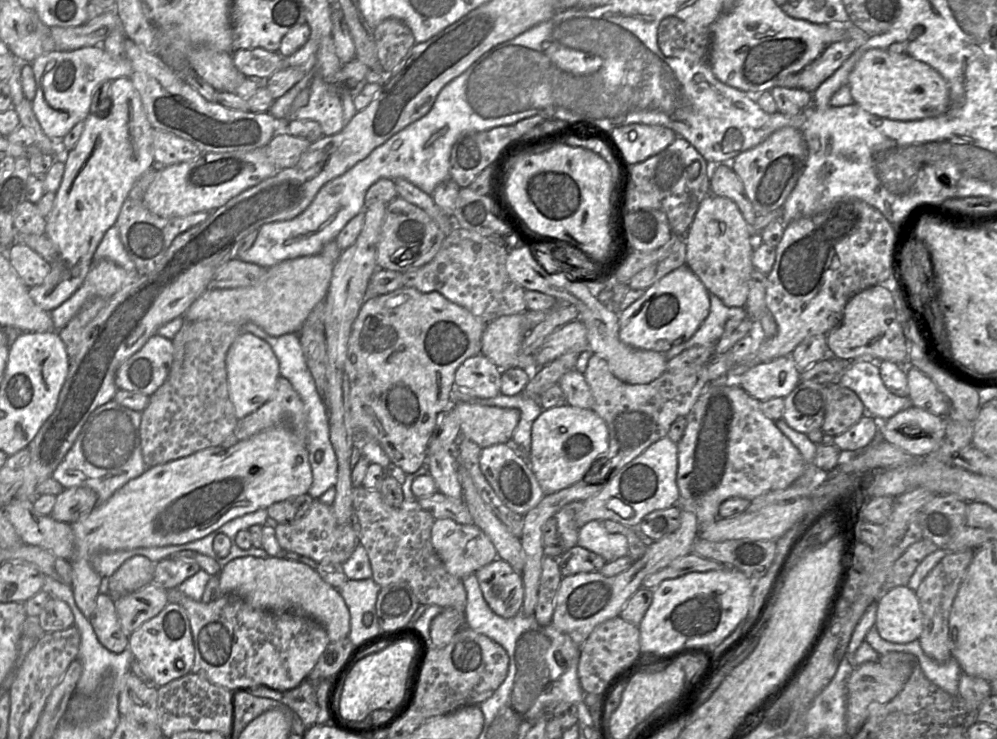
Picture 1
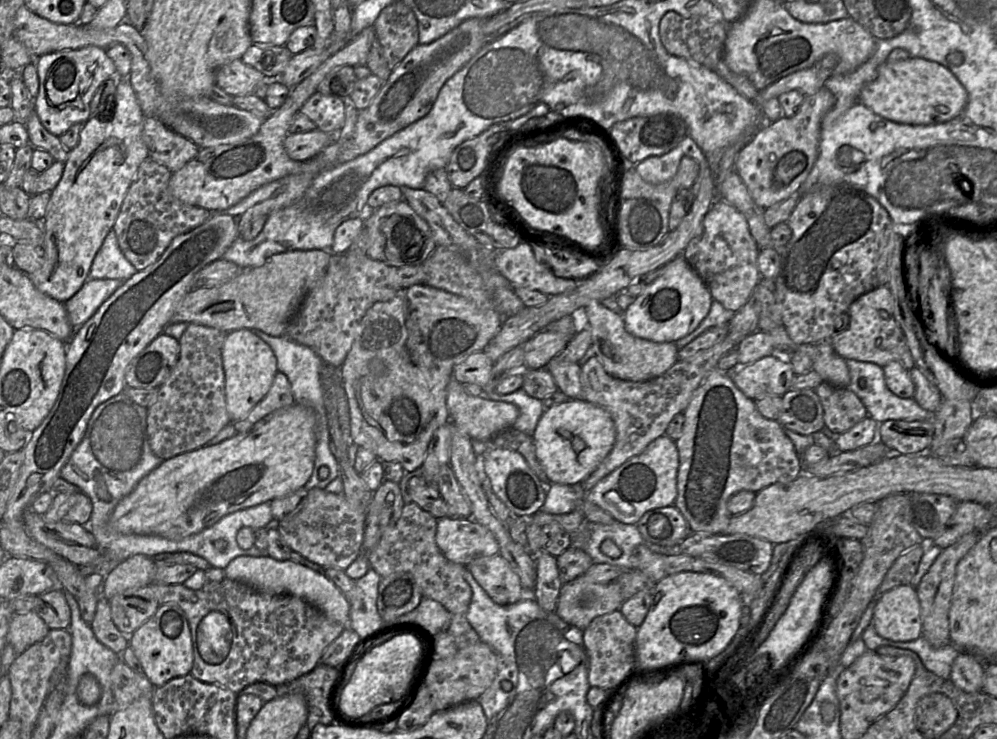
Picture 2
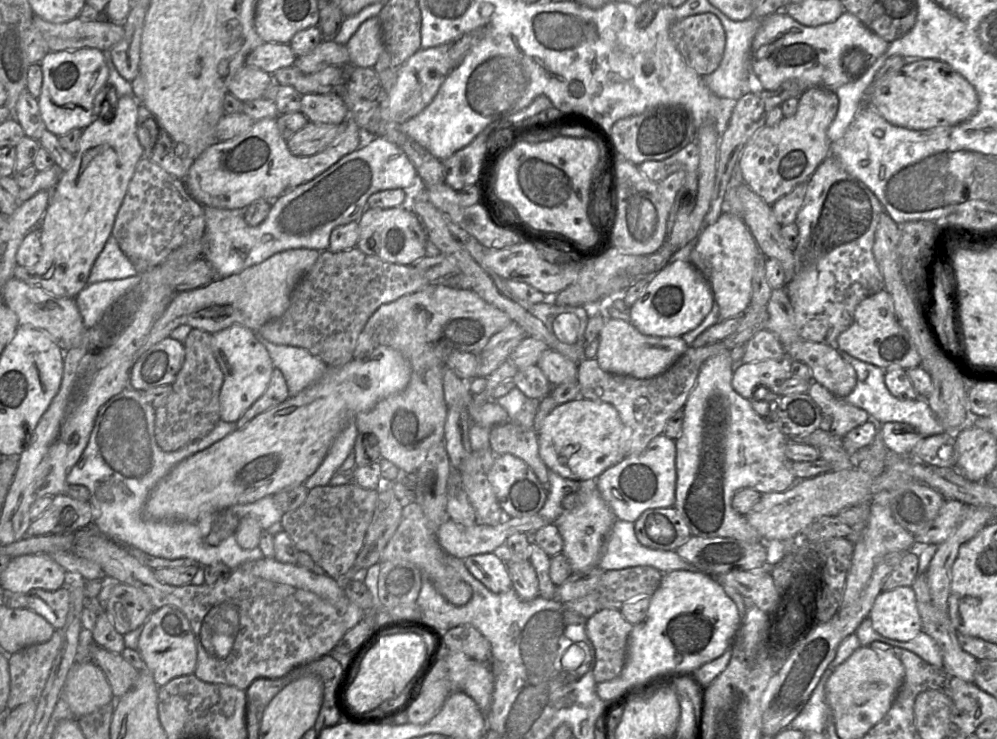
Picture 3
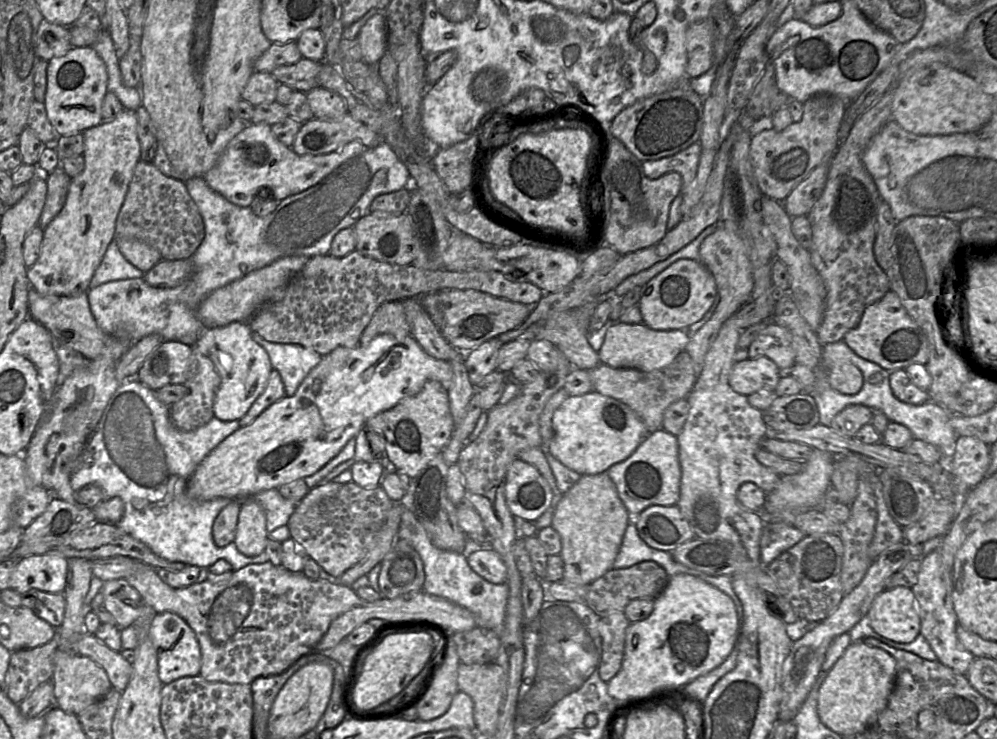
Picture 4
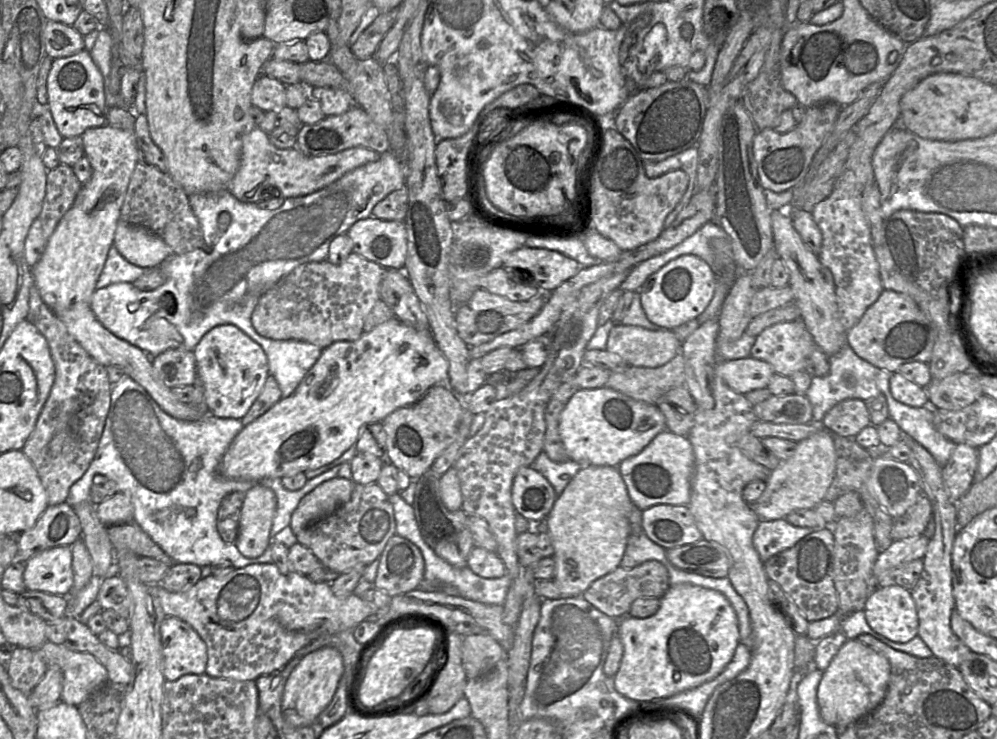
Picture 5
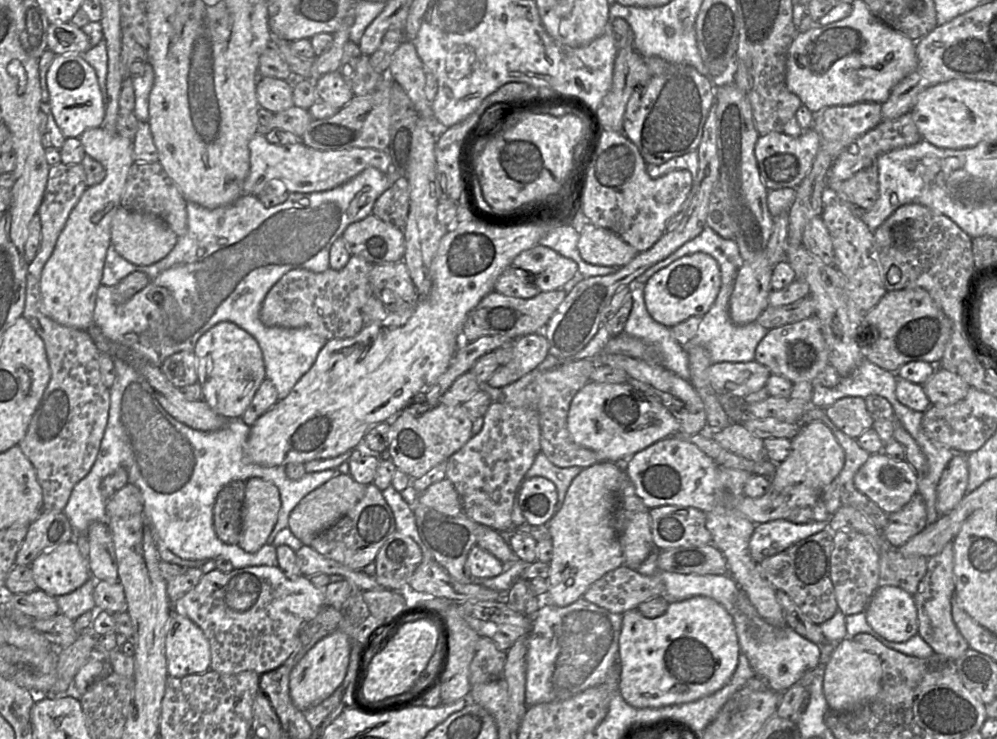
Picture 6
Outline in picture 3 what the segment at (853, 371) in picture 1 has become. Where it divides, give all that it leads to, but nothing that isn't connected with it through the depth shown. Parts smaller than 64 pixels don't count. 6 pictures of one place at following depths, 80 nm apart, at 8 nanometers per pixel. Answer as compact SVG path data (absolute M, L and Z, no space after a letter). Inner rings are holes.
M840 352L840 354L846 362L852 365L857 375L857 383L854 389L849 395L844 397L849 404L865 410L869 414L870 419L878 424L887 422L907 423L914 427L922 437L944 433L944 427L937 420L924 398L900 400L894 397L885 385L885 370L858 360L845 352Z

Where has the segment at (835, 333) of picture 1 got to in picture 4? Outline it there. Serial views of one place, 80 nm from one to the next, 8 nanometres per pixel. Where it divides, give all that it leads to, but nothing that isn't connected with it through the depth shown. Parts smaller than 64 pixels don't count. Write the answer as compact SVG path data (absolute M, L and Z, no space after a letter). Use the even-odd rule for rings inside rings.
M888 291L877 302L869 305L859 324L848 331L843 339L859 357L892 372L911 364L928 362L928 341L925 333L910 317L896 293Z

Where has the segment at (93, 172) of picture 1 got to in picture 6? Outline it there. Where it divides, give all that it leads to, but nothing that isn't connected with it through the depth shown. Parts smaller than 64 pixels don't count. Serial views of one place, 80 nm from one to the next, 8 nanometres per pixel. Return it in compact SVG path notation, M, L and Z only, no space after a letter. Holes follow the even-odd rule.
M102 127L86 130L80 136L80 141L86 155L103 165L106 170L106 177L101 183L88 187L71 211L66 225L56 242L54 251L43 268L40 290L44 310L50 318L61 325L87 331L94 325L93 317L97 291L101 285L107 251L112 244L111 222L121 206L122 194L134 160L133 140L119 134L110 134Z

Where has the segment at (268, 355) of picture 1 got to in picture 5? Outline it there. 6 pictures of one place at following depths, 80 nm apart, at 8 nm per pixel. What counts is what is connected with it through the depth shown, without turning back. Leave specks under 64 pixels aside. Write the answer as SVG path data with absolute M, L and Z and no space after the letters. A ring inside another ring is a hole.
M220 324L202 336L193 352L208 413L241 419L259 396L269 375L268 359L262 347L236 325Z

